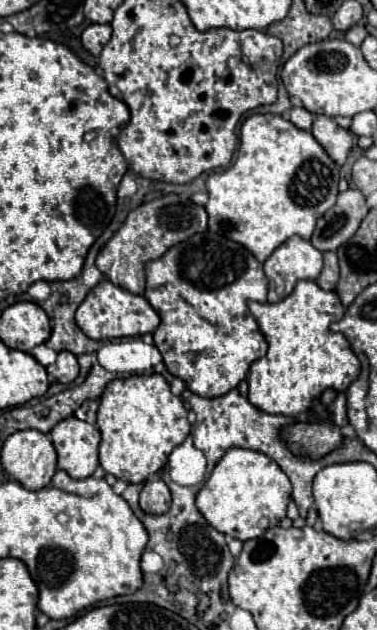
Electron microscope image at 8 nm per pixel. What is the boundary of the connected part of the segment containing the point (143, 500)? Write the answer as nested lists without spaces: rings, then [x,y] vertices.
[[[164,480],[144,484],[140,492],[140,508],[148,514],[164,514],[170,508],[170,490]]]

